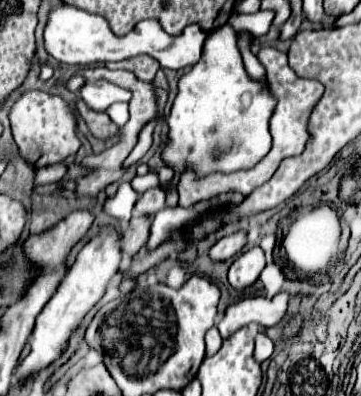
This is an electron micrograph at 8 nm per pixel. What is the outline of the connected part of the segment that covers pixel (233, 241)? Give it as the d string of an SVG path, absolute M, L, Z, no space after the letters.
M243 231L233 233L233 235L227 235L227 237L219 239L209 249L209 257L211 257L211 261L227 261L227 259L235 257L243 249L245 243L247 243L247 235Z

